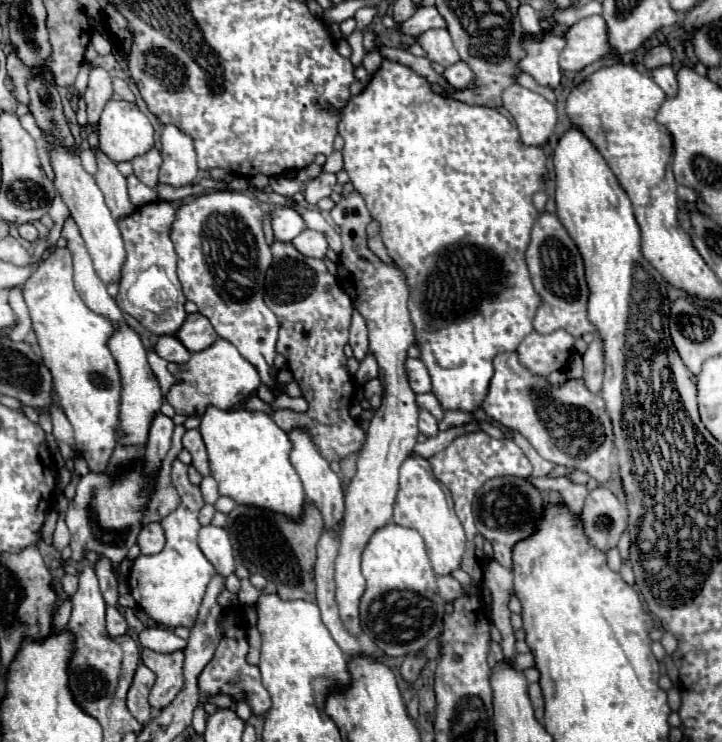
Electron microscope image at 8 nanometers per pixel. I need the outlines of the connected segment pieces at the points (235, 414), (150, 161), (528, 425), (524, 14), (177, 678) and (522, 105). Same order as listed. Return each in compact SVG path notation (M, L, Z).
M208 407L202 415L200 433L208 449L212 477L218 483L220 495L230 497L240 505L282 513L292 521L302 519L306 501L302 481L290 463L292 443L288 433L282 431L268 413Z
M152 149L148 151L144 157L136 157L132 161L132 167L134 167L134 175L148 187L156 187L158 185L158 167L162 163L162 157L160 157L160 151L158 149Z
M500 353L494 361L494 377L482 409L502 427L524 435L544 459L584 471L598 483L610 479L614 461L610 417L606 415L604 399L588 393L584 381L568 381L560 389L554 389L544 377L528 373L528 369L520 365L516 353Z
M522 3L522 5L518 7L518 15L520 15L520 23L522 23L522 27L524 27L528 33L532 33L532 35L536 35L536 37L538 37L538 33L540 33L540 25L538 25L538 11L536 11L536 9L532 9L530 5Z
M144 649L142 661L158 675L150 691L150 705L156 709L164 709L168 703L172 703L176 693L184 687L184 677L182 677L184 655L182 651L164 655L164 653Z
M510 85L502 93L504 109L514 117L524 147L544 147L556 125L556 107L542 95Z

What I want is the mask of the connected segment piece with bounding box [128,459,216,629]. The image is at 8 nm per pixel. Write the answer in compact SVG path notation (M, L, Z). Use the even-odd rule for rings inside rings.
M174 461L172 465L172 481L182 497L182 503L176 511L166 515L160 523L166 533L166 547L148 557L138 557L128 577L128 587L136 603L158 623L164 627L188 627L192 629L198 617L198 609L202 603L202 595L206 585L216 575L212 563L204 557L196 543L196 535L200 529L198 511L204 505L202 493L196 485L188 481L188 465L182 461Z

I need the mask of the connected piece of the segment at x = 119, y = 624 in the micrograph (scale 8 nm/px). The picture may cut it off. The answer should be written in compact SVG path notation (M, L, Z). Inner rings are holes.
M108 607L106 609L106 631L108 631L108 635L110 637L120 637L120 635L126 633L126 629L128 629L128 625L126 625L120 609L118 607Z

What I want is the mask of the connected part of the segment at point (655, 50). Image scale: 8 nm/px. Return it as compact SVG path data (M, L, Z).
M658 45L658 47L652 47L650 51L646 51L644 55L644 67L648 71L656 69L656 67L662 67L662 65L670 65L672 63L672 53L668 49L668 45Z

